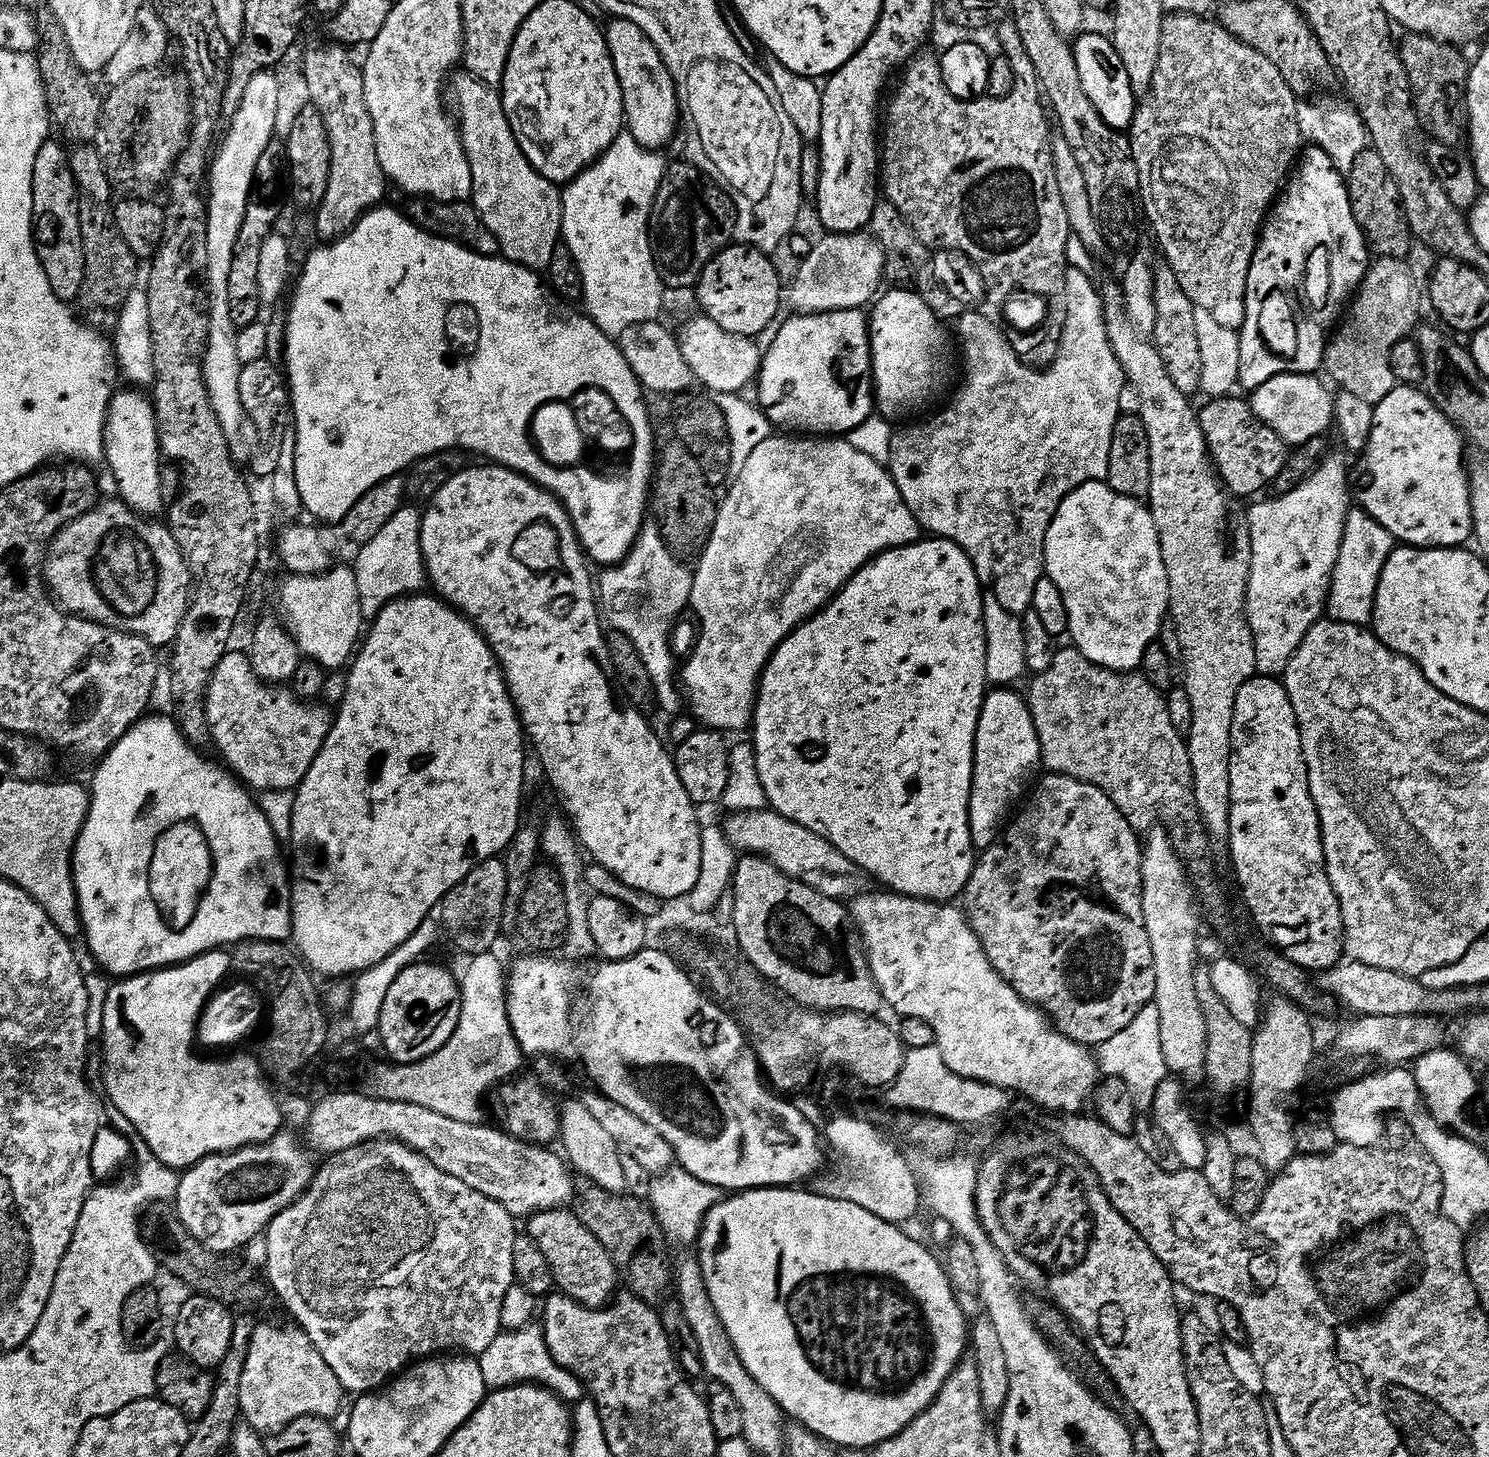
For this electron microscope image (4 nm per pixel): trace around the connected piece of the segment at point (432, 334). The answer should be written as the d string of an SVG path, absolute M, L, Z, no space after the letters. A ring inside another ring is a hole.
M377 206L368 209L359 220L353 224L352 229L343 236L337 236L327 242L321 243L321 248L316 248L304 260L304 265L298 268L298 275L294 280L294 287L291 289L290 297L292 301L286 306L287 320L285 322L285 342L284 358L282 363L283 371L286 373L288 382L288 399L290 401L290 420L297 428L297 445L294 446L294 482L297 483L298 494L300 495L300 507L304 512L308 511L313 516L313 521L334 520L340 522L347 511L350 510L362 494L370 490L379 480L387 480L388 477L403 473L411 469L412 465L418 460L423 460L425 456L435 452L447 452L449 450L463 450L465 453L477 452L484 456L485 461L493 464L500 464L503 468L512 468L515 472L521 472L541 488L548 489L557 500L563 504L568 516L576 529L576 535L580 541L580 547L584 549L589 561L597 560L600 566L618 565L631 550L636 536L639 534L640 526L646 517L646 505L650 500L650 485L654 479L654 448L652 452L652 420L648 417L648 408L644 405L645 389L642 387L640 379L630 370L626 358L620 352L620 345L613 337L605 334L599 326L589 318L583 311L575 312L572 308L567 308L565 301L561 297L550 291L549 285L542 279L539 271L527 268L521 264L515 264L512 260L505 260L503 256L483 256L477 252L470 251L469 248L455 244L452 240L446 240L442 236L433 236L432 233L424 231L418 225L412 223L399 207L384 208ZM533 428L536 431L536 444L532 441L532 436L528 431Z

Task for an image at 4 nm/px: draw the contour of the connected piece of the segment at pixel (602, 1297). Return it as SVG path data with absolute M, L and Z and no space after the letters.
M569 1207L551 1208L549 1210L539 1210L527 1217L526 1233L536 1243L540 1252L551 1270L553 1285L565 1296L570 1296L585 1305L587 1308L600 1308L609 1303L613 1297L612 1292L616 1280L618 1284L618 1273L616 1265L606 1253L606 1248L602 1246L602 1242L594 1237L583 1222L576 1216L575 1211Z

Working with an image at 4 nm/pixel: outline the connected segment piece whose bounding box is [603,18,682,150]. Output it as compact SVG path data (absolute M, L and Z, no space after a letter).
M612 18L609 21L608 28L606 24L606 27L603 29L604 41L608 47L610 58L614 62L614 74L618 74L618 82L622 90L622 106L624 107L626 131L643 148L663 149L663 144L671 142L672 135L676 132L676 123L679 125L682 120L682 105L676 93L674 78L670 74L662 54L658 54L654 42L650 42L650 38L646 38L646 34L642 30L638 30L638 26L634 26L634 22L619 18Z

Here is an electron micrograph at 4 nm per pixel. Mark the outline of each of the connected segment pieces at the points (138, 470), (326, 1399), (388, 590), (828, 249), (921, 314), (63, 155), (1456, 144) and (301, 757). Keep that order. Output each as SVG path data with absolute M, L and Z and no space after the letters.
M120 390L113 391L112 400L108 403L108 417L104 419L104 460L108 468L112 471L112 476L116 479L116 488L118 491L118 496L121 500L126 503L129 508L139 514L156 514L154 512L158 511L160 508L160 460L162 461L162 453L160 451L160 439L156 433L156 412L152 408L151 399L147 395L144 396L143 391L132 390L136 392L120 392Z
M257 1323L242 1368L239 1415L261 1434L278 1432L299 1415L331 1418L342 1408L342 1389L334 1370L326 1366L314 1342L299 1326L271 1328Z
M401 505L380 528L375 537L363 543L356 554L352 569L355 574L360 610L363 619L371 620L397 596L417 593L426 580L426 569L420 552L421 511L415 505Z
M864 230L833 232L821 237L799 261L797 274L790 281L792 304L796 307L793 309L797 313L828 312L843 308L863 309L877 295L881 287L880 279L886 273L884 252L876 237Z
M911 287L892 288L889 292L881 291L875 297L874 303L871 305L872 312L867 313L868 317L868 341L870 342L870 358L872 359L872 395L874 397L874 408L879 415L885 418L893 418L892 416L908 416L911 412L920 412L948 383L952 380L952 352L954 356L954 344L950 339L950 332L944 329L945 321L934 314L934 310L925 302L923 296Z
M55 138L45 140L34 154L32 171L32 235L42 270L50 282L50 290L65 302L79 297L84 277L82 230L78 226L78 187L68 165L68 152Z
M1422 32L1405 35L1405 40L1398 44L1399 56L1402 66L1405 67L1406 76L1409 78L1409 88L1412 91L1412 104L1416 108L1419 127L1431 139L1442 142L1451 148L1460 148L1466 136L1468 127L1468 111L1464 108L1464 91L1468 85L1469 57L1464 57L1457 45L1447 40L1437 40Z
M235 650L225 652L212 672L208 690L204 694L204 709L211 743L216 743L217 750L224 755L223 763L252 790L295 789L302 782L306 770L310 770L332 725L331 711L328 712L320 702L301 701L289 687L263 681L252 669L251 659Z

